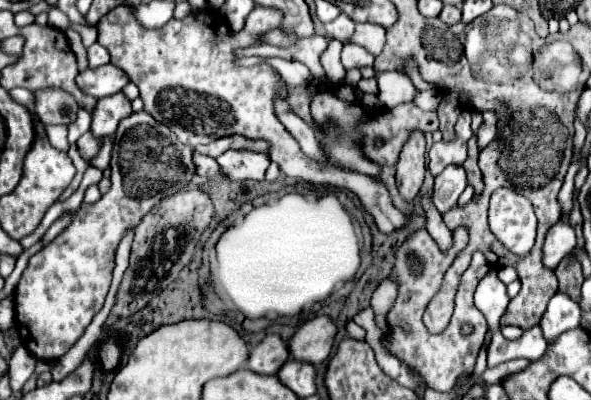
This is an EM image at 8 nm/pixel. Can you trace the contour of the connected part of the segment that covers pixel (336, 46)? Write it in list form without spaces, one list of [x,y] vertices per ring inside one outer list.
[[[337,39],[329,41],[329,47],[327,51],[321,55],[321,65],[327,73],[327,77],[333,81],[333,83],[341,83],[345,79],[345,67],[341,65],[341,59],[339,59],[339,53],[341,53],[341,43]]]

